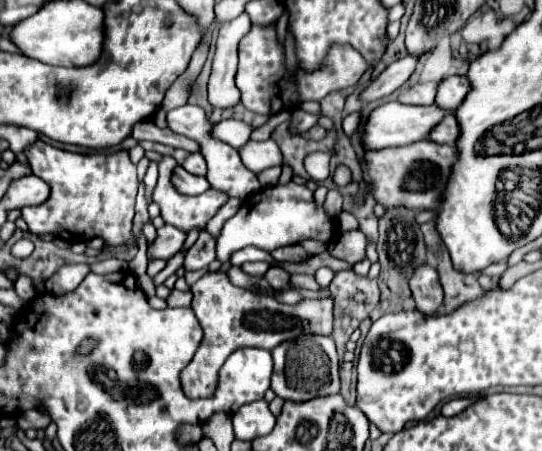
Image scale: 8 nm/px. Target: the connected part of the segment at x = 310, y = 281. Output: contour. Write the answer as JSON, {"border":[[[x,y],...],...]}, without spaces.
{"border":[[[292,275],[290,281],[292,281],[292,285],[296,285],[296,287],[310,289],[310,291],[320,291],[320,285],[318,285],[316,279],[310,277],[310,275]]]}

